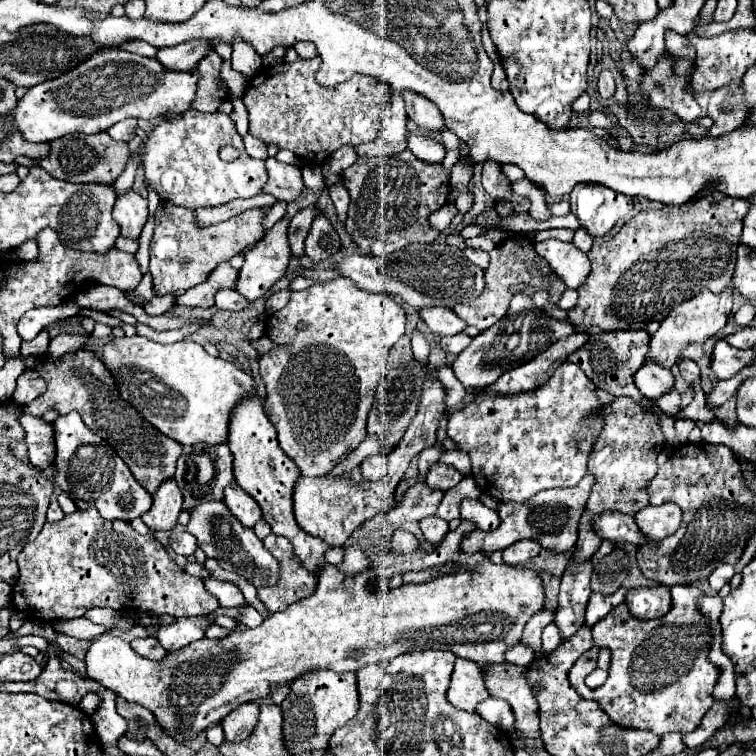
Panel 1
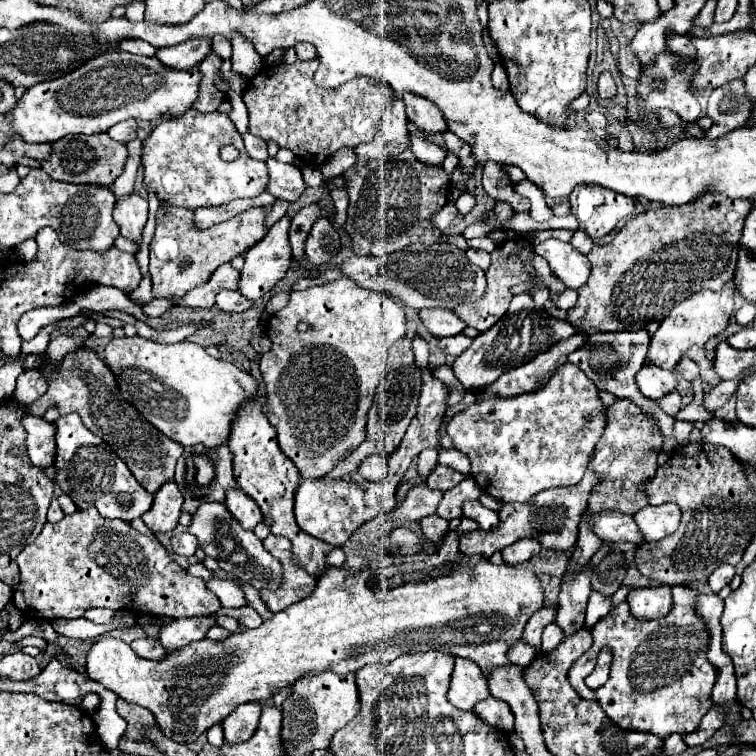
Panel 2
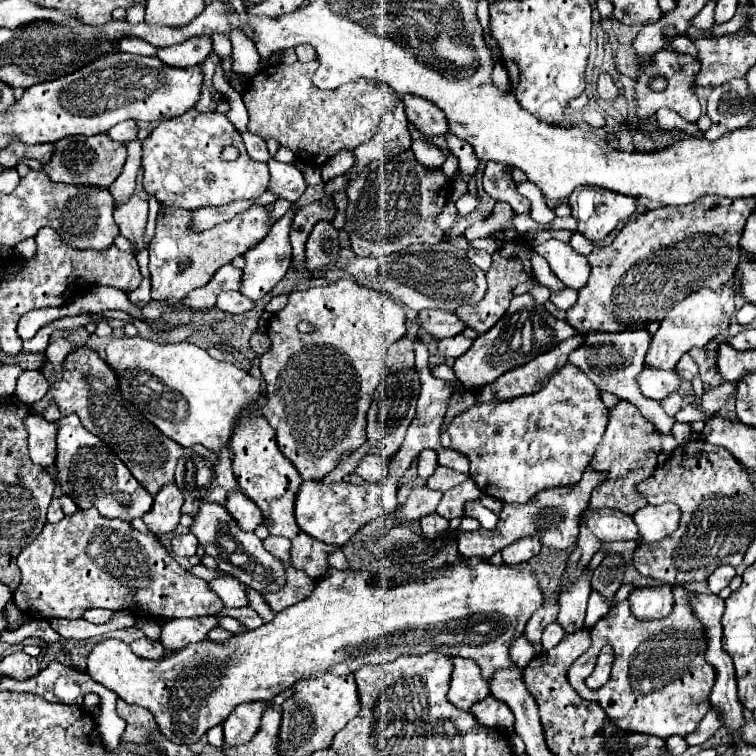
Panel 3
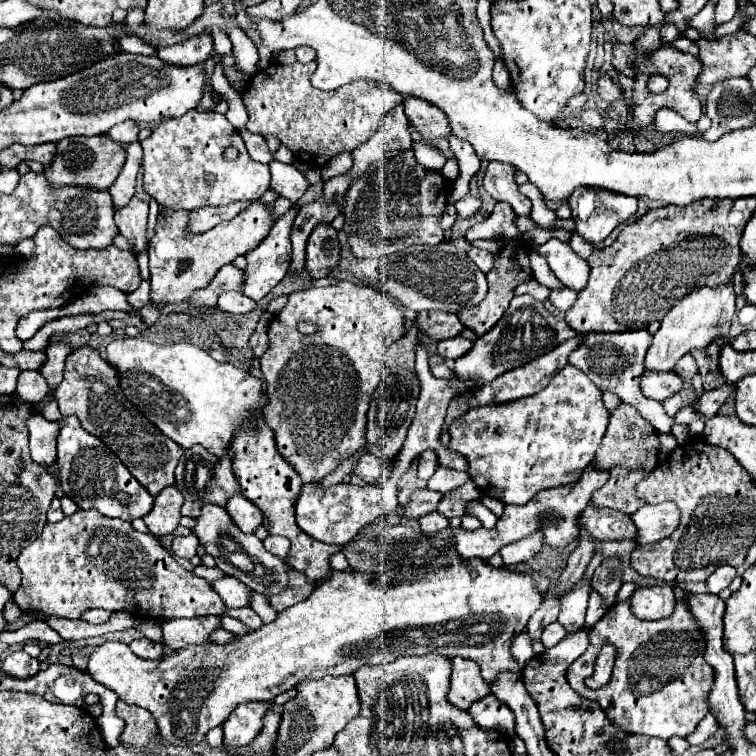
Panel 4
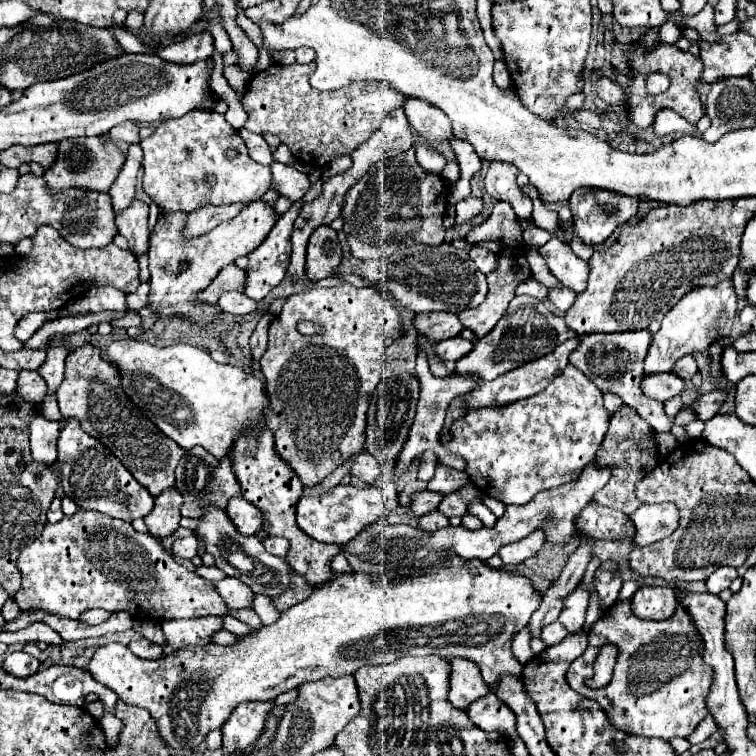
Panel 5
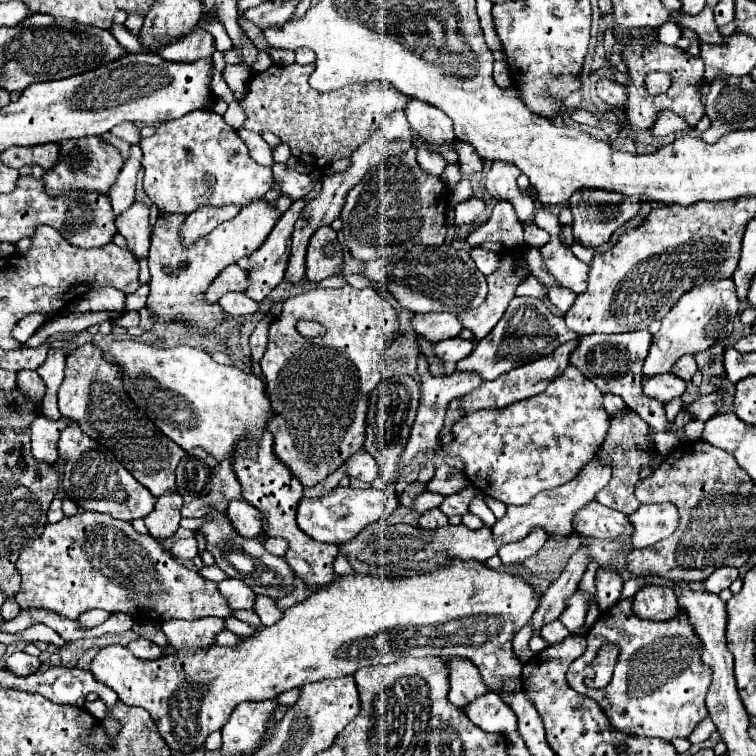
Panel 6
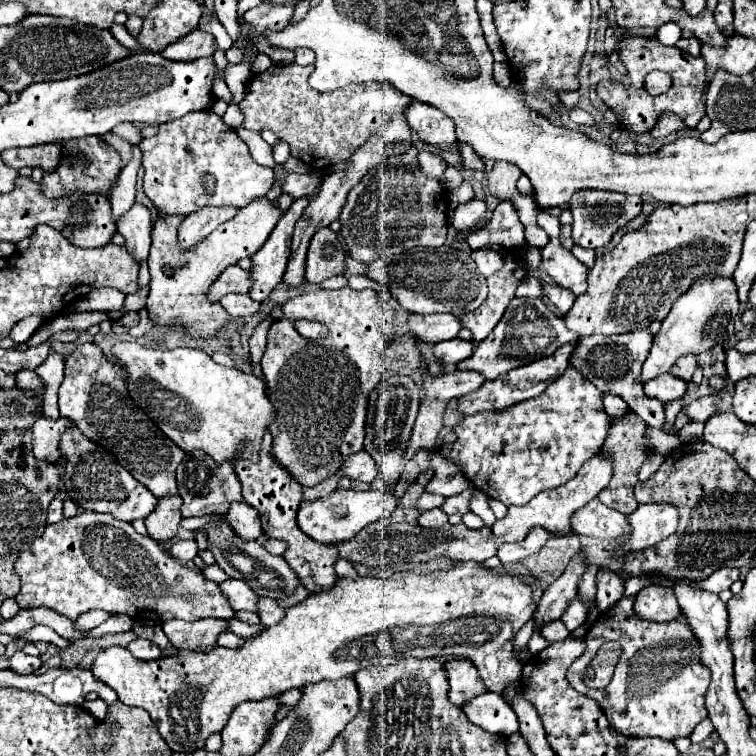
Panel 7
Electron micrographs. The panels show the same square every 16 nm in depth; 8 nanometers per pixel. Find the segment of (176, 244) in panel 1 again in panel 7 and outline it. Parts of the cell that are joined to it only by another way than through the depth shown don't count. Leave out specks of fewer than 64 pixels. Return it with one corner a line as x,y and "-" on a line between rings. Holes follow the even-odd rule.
258,198
244,206
232,220
220,224
210,236
200,240
196,248
188,248
188,252
184,252
178,242
178,228
184,222
184,216
158,216
152,230
152,248
148,256
152,280
146,308
150,312
152,322
184,324
194,336
212,336
222,324
228,322
228,312
224,312
218,302
206,300
208,288
224,268
260,250
280,216
282,212
276,208
276,204
270,204
266,198

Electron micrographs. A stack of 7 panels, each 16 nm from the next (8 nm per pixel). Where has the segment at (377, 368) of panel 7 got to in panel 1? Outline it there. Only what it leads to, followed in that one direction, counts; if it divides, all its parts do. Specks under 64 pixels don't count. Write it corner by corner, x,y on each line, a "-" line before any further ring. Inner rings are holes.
334,278
334,280
326,280
326,282
318,282
306,290
300,290
300,292
292,292
290,296
290,302
274,312
272,316
266,318
266,336
274,342
274,344
282,344
282,346
288,346
288,350
280,350
280,348
274,348
270,352
266,352
264,356
260,356
260,376
266,384
266,402
264,402
264,412
266,416
270,418
270,422
274,424
276,432
278,432
278,442
280,442
280,448
296,462
296,466
300,468
300,474
304,476
320,476
320,474
326,474
330,472
336,464
340,464
366,436
366,418
368,418
368,412
372,408
372,400
374,400
374,394
376,394
376,388
380,384
380,380
386,376
388,372
388,352
390,348
400,340
400,336
404,334
404,324
406,324
406,316
404,316
404,310
392,300
390,294
368,294
360,288
356,288
352,284
352,280
348,278

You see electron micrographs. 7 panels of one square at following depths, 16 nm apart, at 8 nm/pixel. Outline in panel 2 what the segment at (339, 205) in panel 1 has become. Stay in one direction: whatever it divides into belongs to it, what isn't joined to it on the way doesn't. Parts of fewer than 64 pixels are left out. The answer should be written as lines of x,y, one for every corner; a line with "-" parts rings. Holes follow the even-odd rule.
346,188
333,189
330,197
336,209
335,225
342,227
347,220
347,208
349,205
349,197

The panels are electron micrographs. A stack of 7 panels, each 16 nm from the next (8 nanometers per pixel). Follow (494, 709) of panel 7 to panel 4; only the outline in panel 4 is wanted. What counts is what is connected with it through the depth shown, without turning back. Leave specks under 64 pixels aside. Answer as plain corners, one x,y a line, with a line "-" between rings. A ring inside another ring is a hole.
486,696
484,700
478,700
468,712
482,728
494,728
508,736
514,734
512,710
504,702
496,700
496,696

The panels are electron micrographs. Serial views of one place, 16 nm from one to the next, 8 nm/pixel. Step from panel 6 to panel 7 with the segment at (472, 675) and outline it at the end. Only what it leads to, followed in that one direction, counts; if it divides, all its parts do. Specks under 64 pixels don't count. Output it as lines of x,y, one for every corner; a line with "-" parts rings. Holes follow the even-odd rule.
450,660
446,662
448,682
450,682
450,700
456,706
464,706
472,696
480,696
480,692
488,692
478,668
470,660

